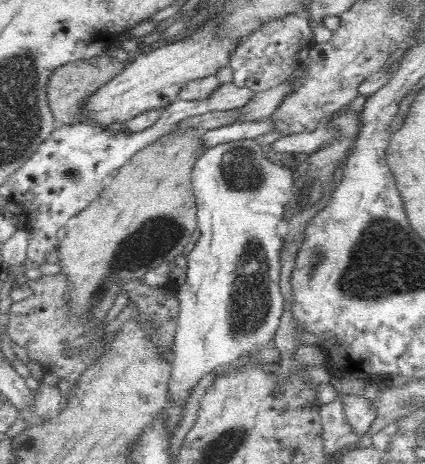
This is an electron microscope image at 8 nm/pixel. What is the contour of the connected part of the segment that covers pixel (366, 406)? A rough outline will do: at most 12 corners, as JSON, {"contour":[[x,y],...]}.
{"contour":[[338,393],[347,425],[365,442],[377,418],[364,396]]}

